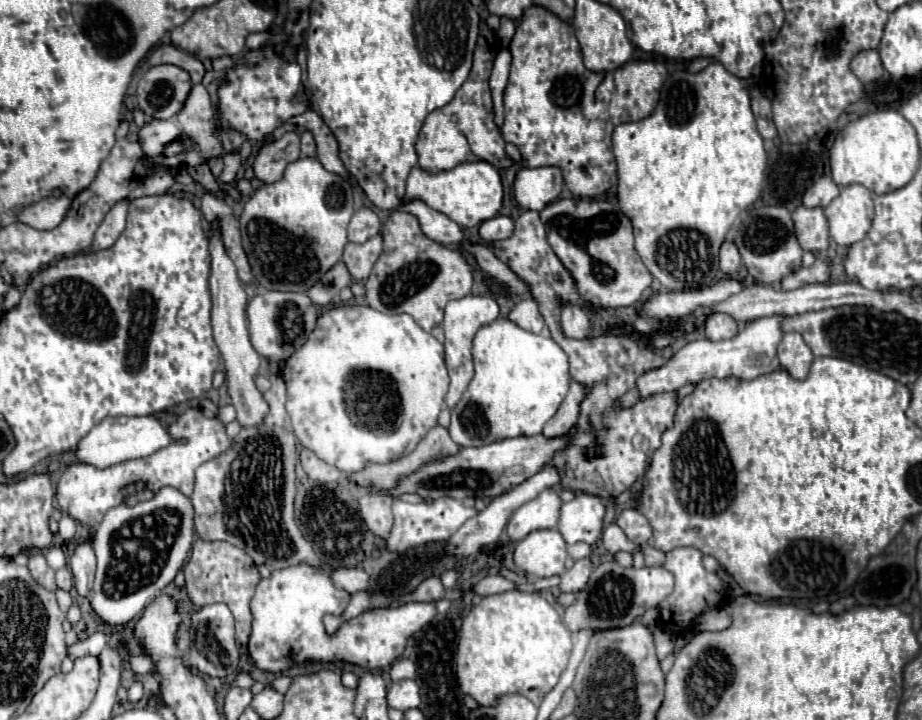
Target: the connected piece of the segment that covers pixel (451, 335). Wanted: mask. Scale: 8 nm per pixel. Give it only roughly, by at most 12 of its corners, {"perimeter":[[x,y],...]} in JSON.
{"perimeter":[[492,295],[448,301],[442,327],[450,409],[474,377],[472,339],[498,317]]}

